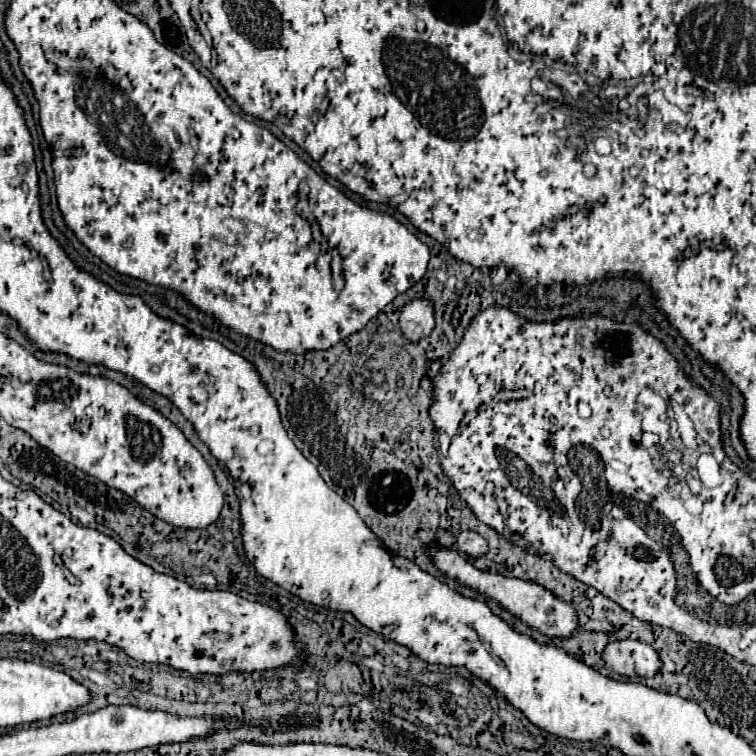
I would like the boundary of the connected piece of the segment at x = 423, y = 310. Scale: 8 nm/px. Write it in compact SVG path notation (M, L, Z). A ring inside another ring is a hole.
M414 298L404 304L400 312L400 330L411 342L411 336L428 336L434 328L434 314L431 302L424 298Z

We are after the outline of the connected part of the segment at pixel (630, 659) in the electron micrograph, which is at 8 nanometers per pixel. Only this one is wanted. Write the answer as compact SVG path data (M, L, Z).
M614 640L602 652L604 664L622 676L652 678L662 668L658 652L640 640Z

